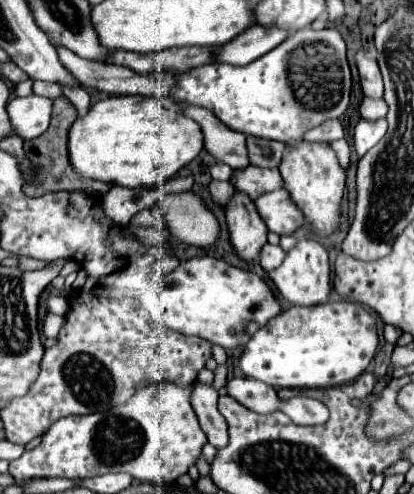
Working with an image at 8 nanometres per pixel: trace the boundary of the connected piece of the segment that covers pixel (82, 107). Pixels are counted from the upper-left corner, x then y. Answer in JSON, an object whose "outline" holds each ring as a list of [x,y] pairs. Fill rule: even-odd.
{"outline":[[[61,85],[61,87],[63,87],[63,91],[65,91],[65,95],[69,97],[69,101],[75,105],[77,115],[79,115],[79,117],[83,117],[83,115],[89,111],[89,105],[91,105],[91,99],[89,99],[87,91],[85,91],[85,89],[81,89],[81,87],[75,87],[75,89],[65,87],[65,85]]]}

